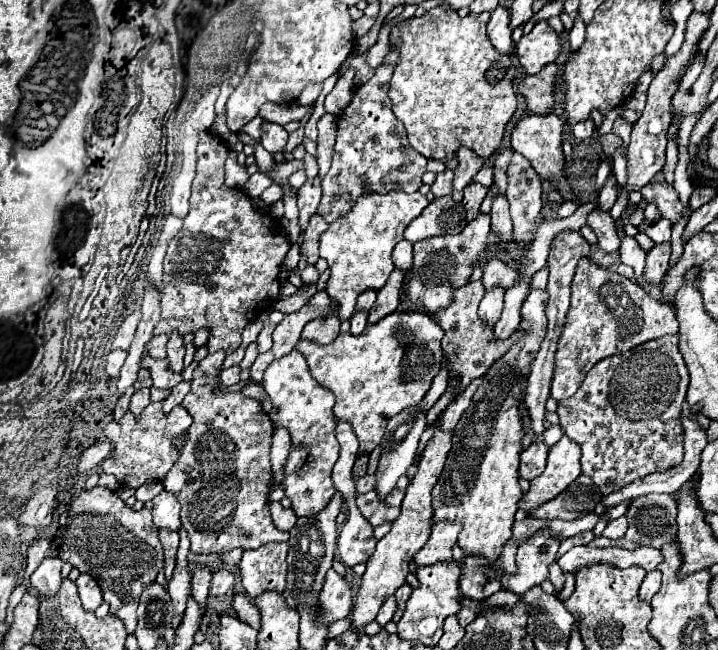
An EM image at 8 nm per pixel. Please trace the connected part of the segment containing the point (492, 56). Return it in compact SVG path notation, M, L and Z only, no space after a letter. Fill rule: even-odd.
M431 9L423 17L411 17L395 24L390 32L390 43L397 45L401 55L391 79L389 97L397 119L403 121L409 143L425 157L441 159L449 169L455 169L455 151L459 147L473 149L479 157L491 157L503 139L505 125L515 113L517 99L513 91L513 63L509 55L501 55L487 39L485 25L489 13L459 17L453 9Z

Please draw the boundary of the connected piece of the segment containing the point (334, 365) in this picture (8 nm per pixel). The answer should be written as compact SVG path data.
M395 311L375 325L367 325L361 335L339 333L329 345L299 341L299 349L315 381L329 387L337 401L333 413L353 425L359 439L359 453L371 453L387 427L387 421L409 405L417 405L429 391L433 377L443 363L441 339L445 331L425 313Z

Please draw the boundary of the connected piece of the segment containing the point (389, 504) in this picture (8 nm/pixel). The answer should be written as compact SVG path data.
M403 475L395 489L387 495L387 499L381 499L377 495L377 491L369 491L369 493L361 493L357 495L357 507L363 513L363 517L373 525L383 525L383 523L393 523L399 517L401 511L401 501L405 497L405 489L409 485L409 477Z

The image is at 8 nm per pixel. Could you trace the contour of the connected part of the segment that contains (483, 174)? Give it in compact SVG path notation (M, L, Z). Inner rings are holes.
M483 166L481 170L473 177L473 181L481 183L489 188L493 183L493 168L490 166Z

